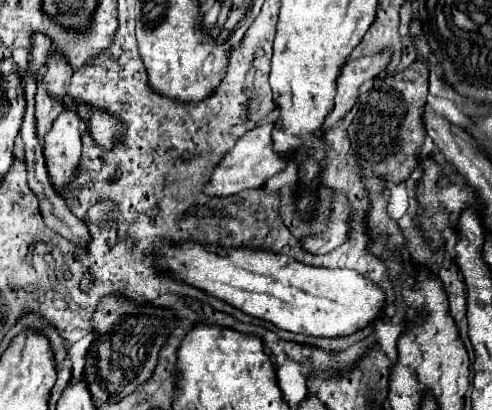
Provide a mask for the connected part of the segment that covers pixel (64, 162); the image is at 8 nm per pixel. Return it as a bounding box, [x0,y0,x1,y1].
[43,111,81,191]

